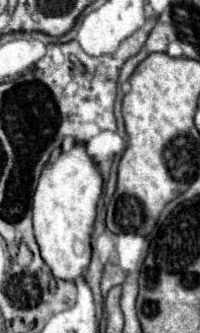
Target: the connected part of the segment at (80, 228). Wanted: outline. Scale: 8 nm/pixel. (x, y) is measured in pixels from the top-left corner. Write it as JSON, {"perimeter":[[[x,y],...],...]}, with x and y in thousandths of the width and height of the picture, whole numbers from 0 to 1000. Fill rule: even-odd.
{"perimeter":[[[375,432],[335,456],[305,450],[275,486],[235,486],[215,498],[185,571],[160,589],[155,637],[205,769],[275,835],[375,841],[435,805],[455,781],[445,715],[505,577],[515,529],[485,486],[435,462],[425,432]]]}

